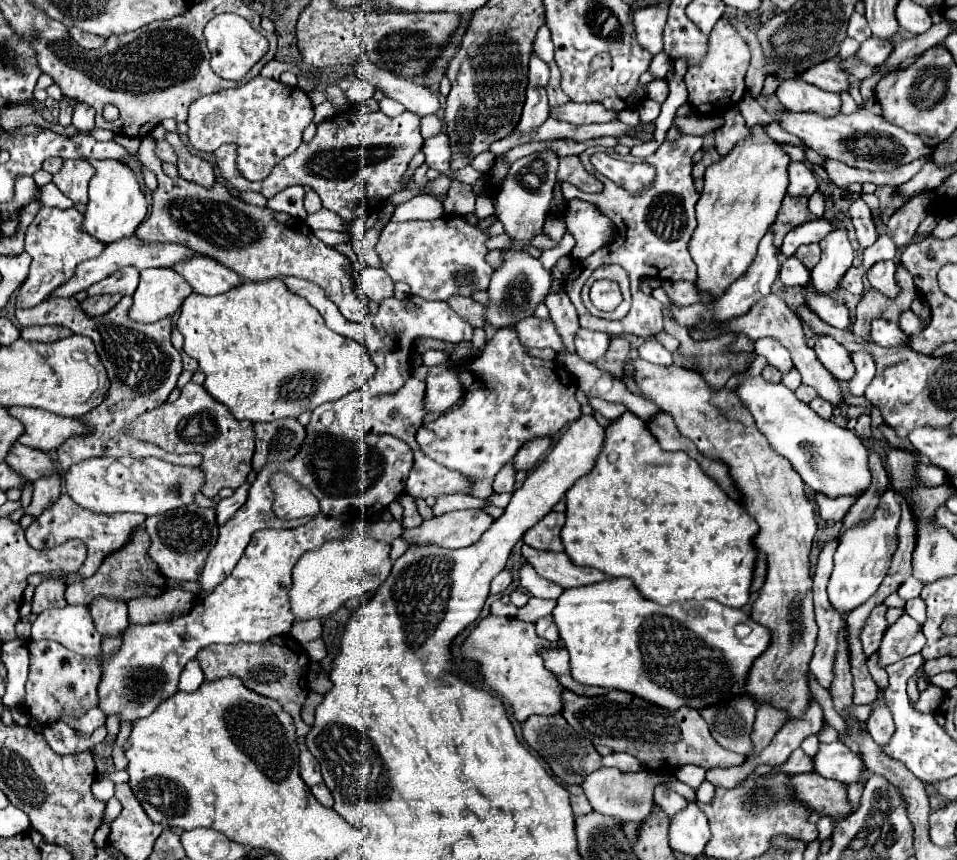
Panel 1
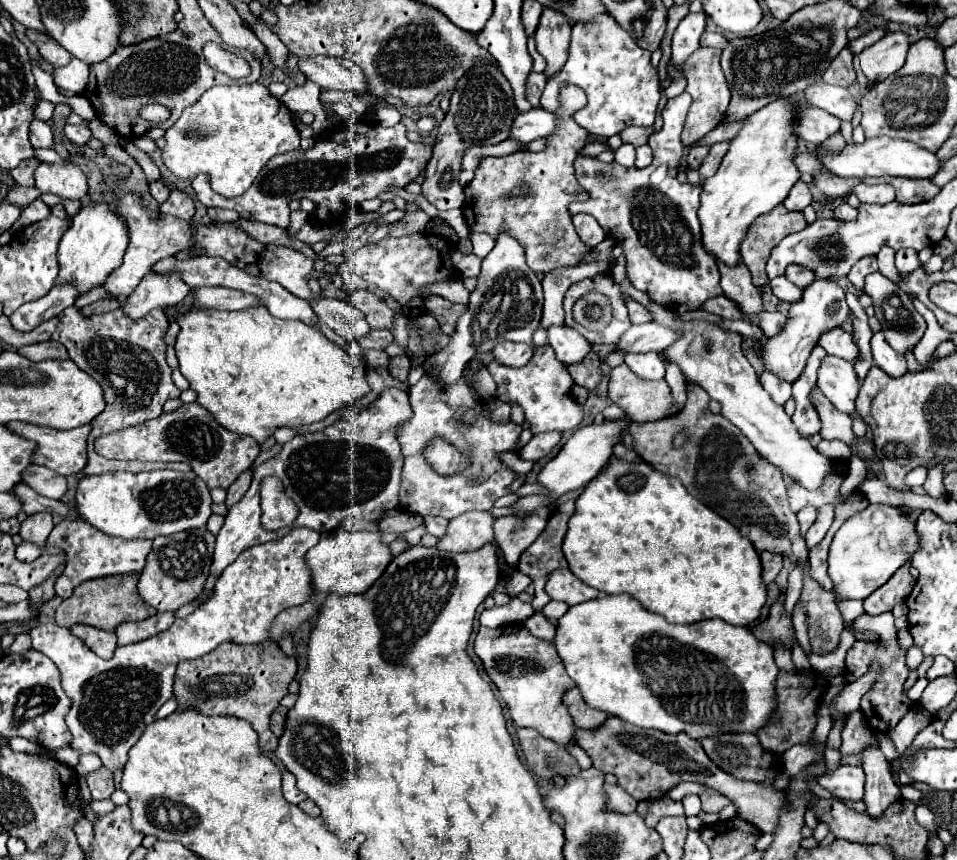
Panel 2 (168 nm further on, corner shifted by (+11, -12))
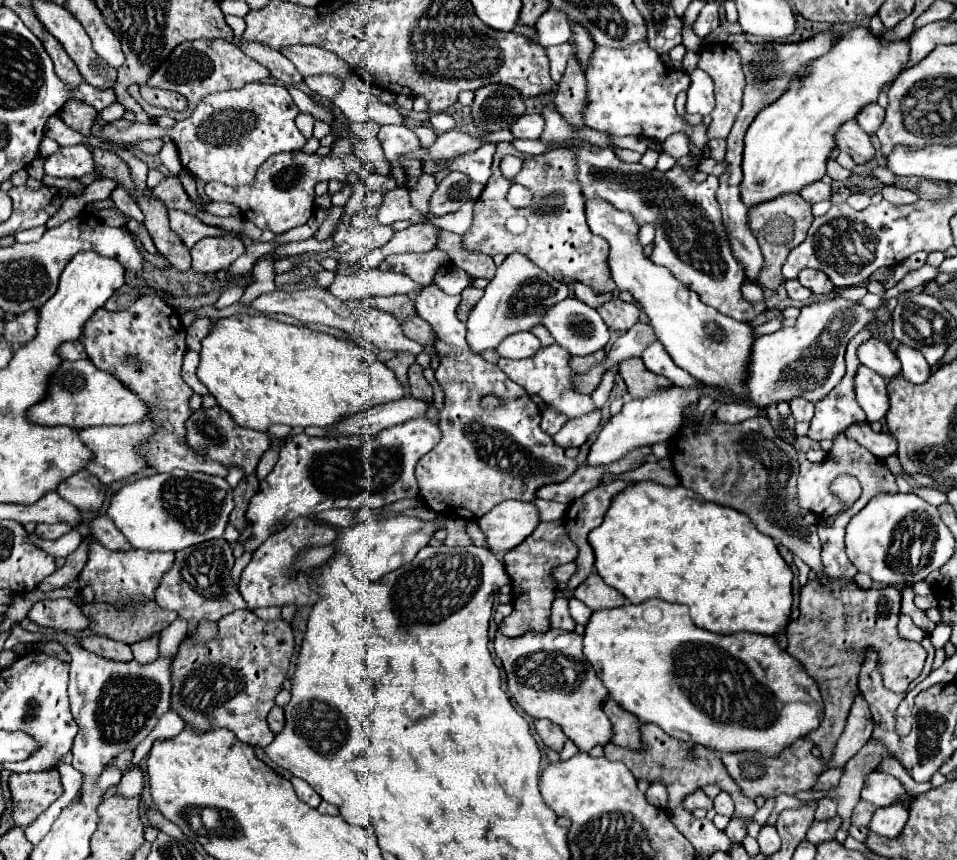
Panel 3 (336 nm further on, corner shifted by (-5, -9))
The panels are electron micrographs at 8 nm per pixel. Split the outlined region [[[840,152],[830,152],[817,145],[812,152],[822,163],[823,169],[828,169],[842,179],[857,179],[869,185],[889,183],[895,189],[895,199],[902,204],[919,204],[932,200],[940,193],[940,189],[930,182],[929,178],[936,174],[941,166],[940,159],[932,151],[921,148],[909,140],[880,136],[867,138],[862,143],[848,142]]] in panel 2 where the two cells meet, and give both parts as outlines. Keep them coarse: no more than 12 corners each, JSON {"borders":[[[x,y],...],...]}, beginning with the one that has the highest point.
{"borders":[[[880,136],[812,152],[842,179],[929,179],[932,151]],[[866,178],[889,183],[902,204],[932,200],[940,189],[929,179]]]}

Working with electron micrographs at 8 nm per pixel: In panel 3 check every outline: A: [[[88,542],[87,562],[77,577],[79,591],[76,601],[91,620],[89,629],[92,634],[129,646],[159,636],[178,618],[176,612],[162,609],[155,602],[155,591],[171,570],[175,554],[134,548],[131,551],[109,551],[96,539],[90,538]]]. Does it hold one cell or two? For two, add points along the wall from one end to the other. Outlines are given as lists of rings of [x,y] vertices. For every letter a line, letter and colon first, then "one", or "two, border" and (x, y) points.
A: two, border (154, 602), (149, 601), (134, 611), (114, 609), (100, 601), (85, 602), (81, 605)

